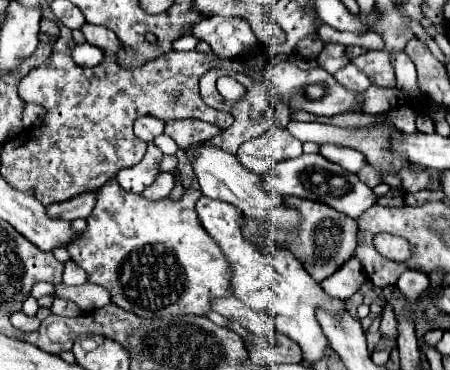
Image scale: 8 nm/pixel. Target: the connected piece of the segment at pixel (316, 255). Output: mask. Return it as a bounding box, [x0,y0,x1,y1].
[284,197,358,281]

